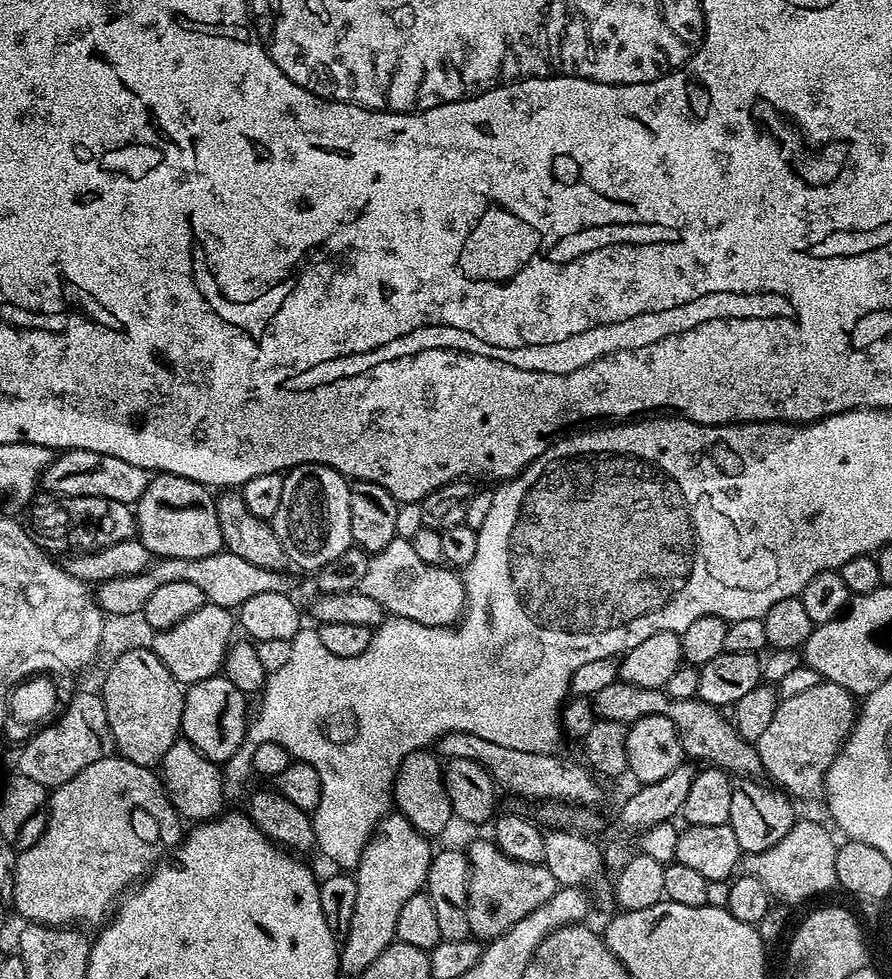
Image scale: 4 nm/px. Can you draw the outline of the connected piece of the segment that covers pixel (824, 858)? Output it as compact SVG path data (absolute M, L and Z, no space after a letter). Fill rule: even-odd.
M797 819L796 824L774 846L765 852L753 852L747 857L747 871L762 886L766 886L768 895L773 901L783 902L785 905L793 906L799 900L808 900L819 892L828 892L837 887L836 871L834 870L834 858L836 857L837 841L832 841L832 836L820 824L812 820Z

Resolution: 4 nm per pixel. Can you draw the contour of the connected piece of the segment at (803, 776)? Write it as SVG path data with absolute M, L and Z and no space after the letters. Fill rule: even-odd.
M827 682L805 690L795 698L781 699L770 726L766 726L762 738L754 742L767 779L789 797L819 797L824 787L824 775L840 751L844 737L852 731L857 711L858 704L851 692Z

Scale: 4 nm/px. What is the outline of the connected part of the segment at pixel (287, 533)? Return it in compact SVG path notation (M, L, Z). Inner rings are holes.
M299 464L288 469L282 486L282 503L270 523L289 561L312 574L319 573L353 547L349 477L325 464Z

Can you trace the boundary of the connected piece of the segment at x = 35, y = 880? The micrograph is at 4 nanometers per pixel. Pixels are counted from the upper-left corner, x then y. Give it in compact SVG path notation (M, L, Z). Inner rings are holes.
M109 754L101 755L100 759L95 760L90 766L86 766L86 770L74 774L74 778L70 778L70 782L57 786L54 790L55 794L49 795L48 797L48 825L44 828L44 832L38 838L38 842L34 842L34 846L23 849L23 851L17 855L16 869L14 870L14 894L12 895L10 904L15 911L17 908L17 910L25 916L23 918L25 921L49 926L84 926L80 924L103 925L105 921L109 919L110 913L113 911L117 901L119 901L133 885L143 881L145 877L151 873L153 867L161 863L161 861L169 855L170 850L175 849L176 845L181 843L182 828L180 832L180 824L182 824L182 817L176 812L175 806L168 800L161 777L157 775L152 768L138 766L134 762L126 759L125 756L119 754L108 755Z

